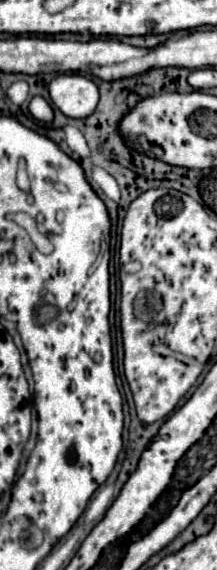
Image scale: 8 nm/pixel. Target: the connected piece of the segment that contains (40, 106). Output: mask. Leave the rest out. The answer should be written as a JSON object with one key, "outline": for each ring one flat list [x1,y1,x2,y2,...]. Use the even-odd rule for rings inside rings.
{"outline":[[34,97,29,103,28,110,29,113,32,113,32,117,34,117,36,121,43,122,44,124,51,123,54,118,50,103,42,99,42,97]]}

